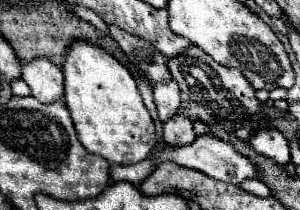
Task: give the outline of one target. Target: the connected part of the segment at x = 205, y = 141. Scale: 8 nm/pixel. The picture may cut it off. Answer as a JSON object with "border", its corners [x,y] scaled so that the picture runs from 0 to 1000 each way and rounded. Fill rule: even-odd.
{"border":[[[683,633],[677,652],[657,652],[650,681],[637,690],[617,690],[617,700],[563,700],[550,681],[530,681],[530,710],[517,729],[517,786],[530,776],[583,776],[583,786],[603,786],[603,795],[623,795],[623,805],[650,805],[650,814],[670,814],[683,833],[697,833],[703,852],[723,852],[723,862],[750,862],[750,871],[777,871],[777,881],[797,881],[803,862],[817,862],[823,843],[843,843],[857,852],[857,805],[830,776],[830,757],[817,757],[803,729],[790,729],[763,681]]]}

